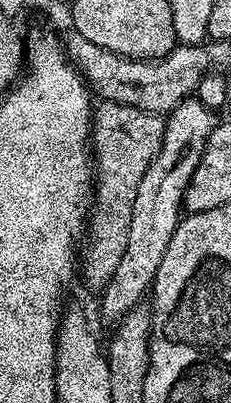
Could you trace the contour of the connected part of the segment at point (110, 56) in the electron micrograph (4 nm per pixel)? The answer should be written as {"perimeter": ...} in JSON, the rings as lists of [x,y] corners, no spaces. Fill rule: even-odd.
{"perimeter":[[[74,29],[68,30],[68,35],[64,34],[61,42],[67,51],[70,63],[78,69],[84,81],[87,82],[87,86],[100,100],[129,105],[154,115],[169,113],[180,101],[188,98],[196,90],[203,75],[208,73],[212,66],[210,65],[211,55],[203,45],[177,45],[168,55],[160,59],[130,59],[113,53],[109,49],[101,49],[101,45],[93,45],[93,41],[89,41],[89,37],[81,37],[81,33],[77,33]]]}

